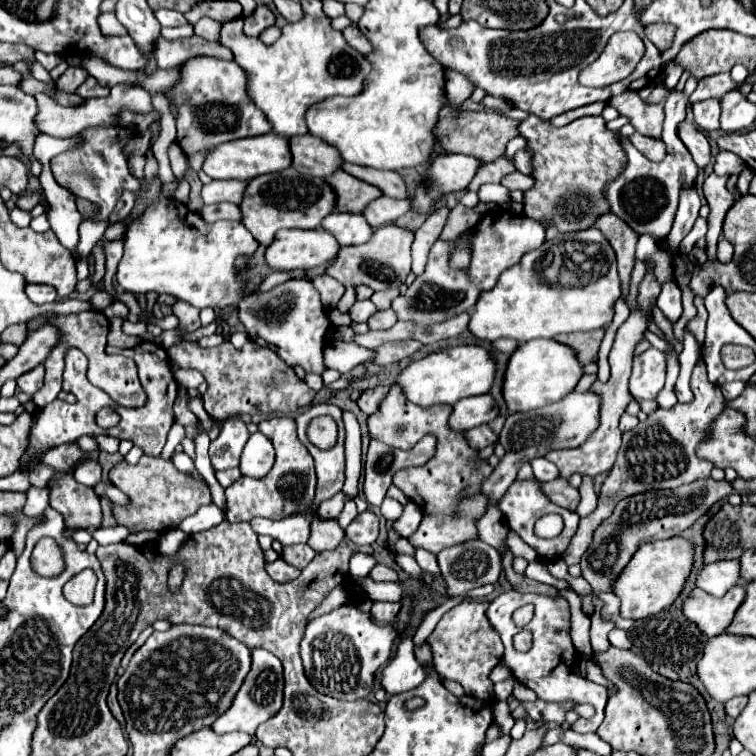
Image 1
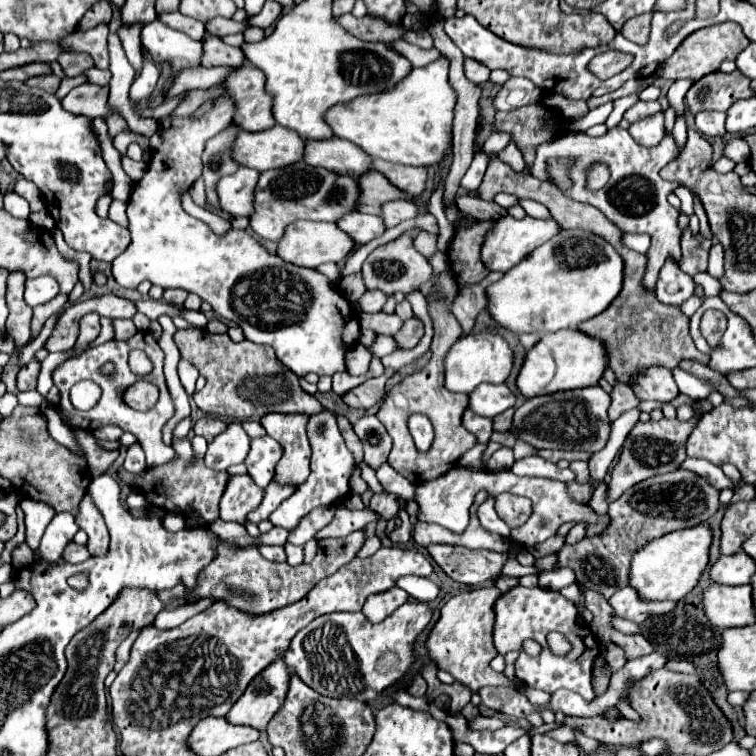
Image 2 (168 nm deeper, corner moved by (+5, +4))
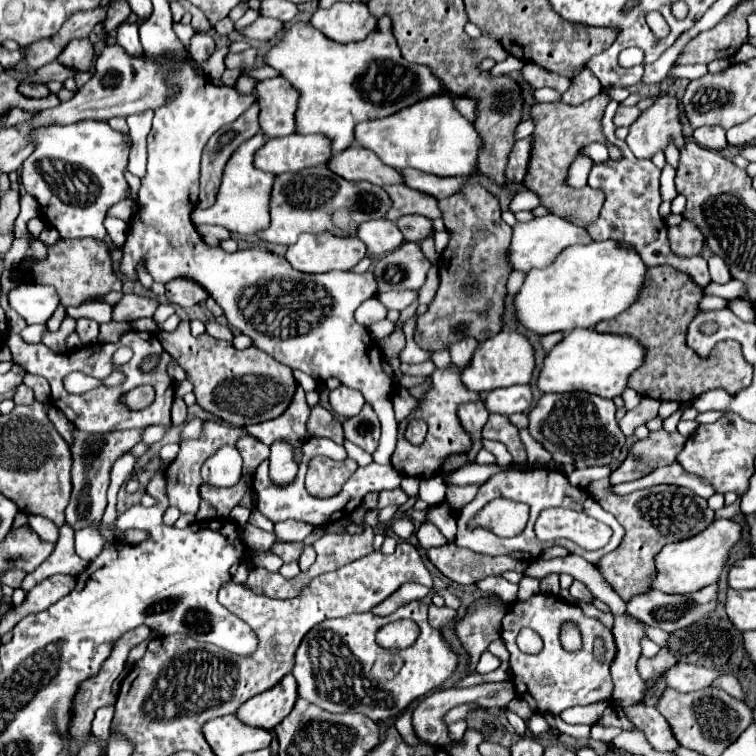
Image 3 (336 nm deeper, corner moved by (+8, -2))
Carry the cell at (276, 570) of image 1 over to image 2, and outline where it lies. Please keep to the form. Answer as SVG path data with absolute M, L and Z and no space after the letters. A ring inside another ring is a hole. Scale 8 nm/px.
M261 545L259 551L263 551L263 557L269 559L269 561L277 561L277 563L285 563L285 561L287 561L283 547L269 547L269 545Z

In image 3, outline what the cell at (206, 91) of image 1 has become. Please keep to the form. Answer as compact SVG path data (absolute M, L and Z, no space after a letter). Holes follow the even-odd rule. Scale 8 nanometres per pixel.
M284 77L260 81L256 101L260 103L260 127L268 139L286 137L296 131L294 113L300 93Z

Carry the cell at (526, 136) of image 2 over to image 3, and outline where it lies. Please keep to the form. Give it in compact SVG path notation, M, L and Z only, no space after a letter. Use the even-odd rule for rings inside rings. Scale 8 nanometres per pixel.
M600 93L592 99L585 101L582 105L566 105L566 103L536 103L532 109L532 121L536 123L534 129L534 149L532 159L528 167L528 175L524 179L524 185L532 191L536 191L542 197L542 205L548 207L552 213L566 217L578 227L588 227L594 223L600 215L605 195L600 189L593 189L590 186L574 189L564 185L566 171L570 163L574 161L578 149L590 145L590 143L606 143L610 149L610 159L618 161L622 159L622 151L616 146L608 143L600 131L600 117L604 111L604 105L611 100L608 95Z

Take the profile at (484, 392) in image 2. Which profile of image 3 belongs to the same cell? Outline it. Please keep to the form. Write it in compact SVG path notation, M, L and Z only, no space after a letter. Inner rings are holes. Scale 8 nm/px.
M514 385L504 387L488 393L486 409L490 413L512 415L512 413L526 413L532 403L532 389L530 385Z

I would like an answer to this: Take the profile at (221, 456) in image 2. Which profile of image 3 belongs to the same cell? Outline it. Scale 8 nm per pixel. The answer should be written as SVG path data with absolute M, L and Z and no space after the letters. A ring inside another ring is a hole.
M220 447L202 467L204 483L212 487L232 487L242 477L242 457L236 447Z

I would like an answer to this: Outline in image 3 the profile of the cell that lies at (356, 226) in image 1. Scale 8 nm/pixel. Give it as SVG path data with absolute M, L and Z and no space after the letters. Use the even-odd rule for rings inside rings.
M374 219L368 223L362 223L358 227L358 237L366 243L368 251L376 257L396 251L404 243L404 235L398 229L396 221L390 219Z

